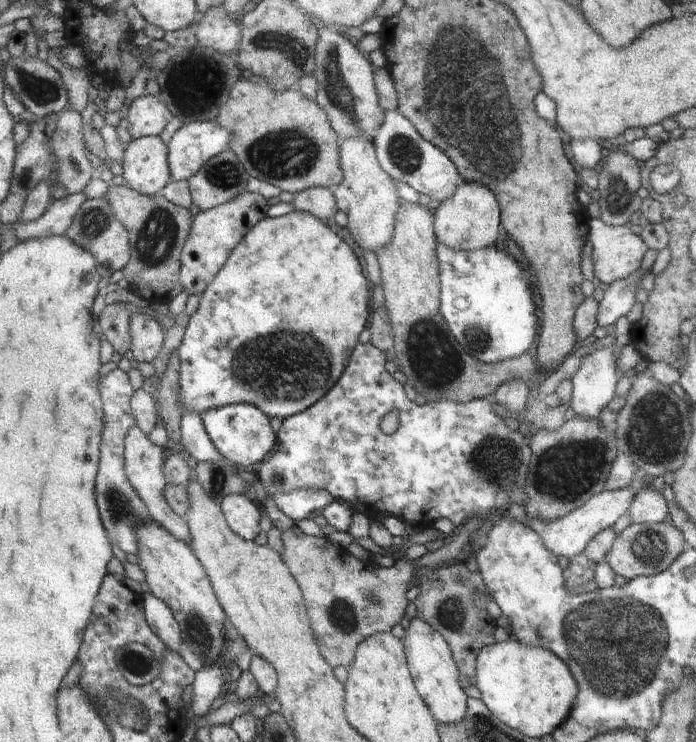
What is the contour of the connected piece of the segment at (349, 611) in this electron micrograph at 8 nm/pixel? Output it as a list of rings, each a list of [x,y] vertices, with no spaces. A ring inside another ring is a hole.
[[[265,494],[261,495],[261,498],[266,512],[274,525],[267,532],[267,545],[281,555],[282,560],[285,561],[290,572],[297,579],[301,591],[306,592],[306,606],[310,608],[310,620],[314,620],[314,636],[318,636],[317,644],[322,644],[322,656],[329,661],[331,666],[334,664],[334,668],[336,666],[348,666],[350,668],[355,657],[355,650],[363,640],[377,633],[390,633],[392,626],[402,620],[404,610],[406,610],[406,602],[408,602],[406,600],[406,590],[408,590],[408,582],[412,580],[412,567],[439,566],[456,559],[462,549],[462,545],[470,542],[474,531],[477,531],[485,522],[484,520],[470,520],[470,524],[466,524],[466,528],[459,529],[458,540],[445,544],[436,552],[433,551],[424,554],[416,562],[408,562],[403,557],[403,559],[396,560],[390,567],[382,567],[368,555],[364,555],[358,559],[352,553],[348,552],[348,550],[333,544],[328,538],[313,537],[304,532],[299,524],[296,524],[292,518],[286,516],[278,508],[273,497]]]

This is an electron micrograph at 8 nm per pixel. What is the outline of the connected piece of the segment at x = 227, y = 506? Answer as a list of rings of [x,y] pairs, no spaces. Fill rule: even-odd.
[[[244,493],[231,494],[221,502],[229,527],[243,539],[253,541],[260,532],[260,512]]]

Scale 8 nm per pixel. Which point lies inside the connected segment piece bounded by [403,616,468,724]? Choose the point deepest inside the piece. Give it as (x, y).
(430, 659)

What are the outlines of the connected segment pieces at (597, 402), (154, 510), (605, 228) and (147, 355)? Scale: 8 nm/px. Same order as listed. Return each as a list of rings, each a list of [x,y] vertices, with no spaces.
[[[599,347],[591,351],[572,376],[572,410],[576,417],[596,420],[616,396],[616,368],[612,348]]]
[[[134,426],[128,432],[125,439],[125,468],[128,472],[128,477],[133,487],[138,492],[141,499],[145,502],[147,509],[152,518],[157,523],[160,523],[172,536],[178,540],[190,544],[191,532],[187,523],[186,517],[178,516],[166,502],[164,489],[167,487],[162,465],[166,459],[164,448],[160,448],[153,444],[146,433],[143,433],[140,428]]]
[[[600,219],[590,221],[590,242],[592,242],[592,262],[595,282],[611,285],[628,278],[642,266],[642,256],[646,254],[646,244],[640,235],[636,236],[626,225],[609,225]]]
[[[135,312],[130,322],[132,336],[132,365],[136,363],[152,363],[158,356],[162,342],[164,342],[164,330],[156,322],[154,317],[142,312]]]

